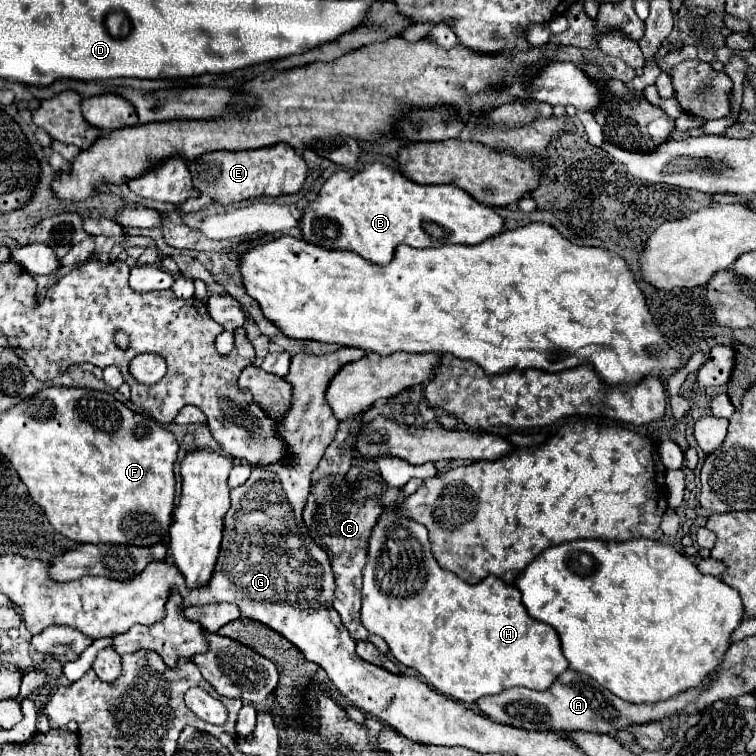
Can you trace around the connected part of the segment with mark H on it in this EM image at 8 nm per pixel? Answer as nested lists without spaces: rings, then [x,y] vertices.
[[[392,510],[380,516],[370,540],[362,586],[362,624],[370,634],[378,634],[386,640],[398,662],[418,670],[438,692],[466,704],[516,686],[548,690],[552,682],[568,670],[558,632],[550,624],[534,620],[528,614],[516,586],[506,584],[498,576],[488,576],[474,586],[456,578],[434,560],[428,544],[428,530],[414,520],[400,518]]]

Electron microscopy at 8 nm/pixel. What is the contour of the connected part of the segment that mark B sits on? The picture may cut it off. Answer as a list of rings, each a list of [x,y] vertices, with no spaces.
[[[374,162],[362,172],[340,170],[332,174],[320,196],[304,210],[304,240],[328,250],[348,250],[386,266],[400,244],[412,248],[436,248],[444,244],[476,246],[506,230],[506,220],[494,210],[476,202],[468,192],[452,184],[422,186],[404,178],[398,170]]]

